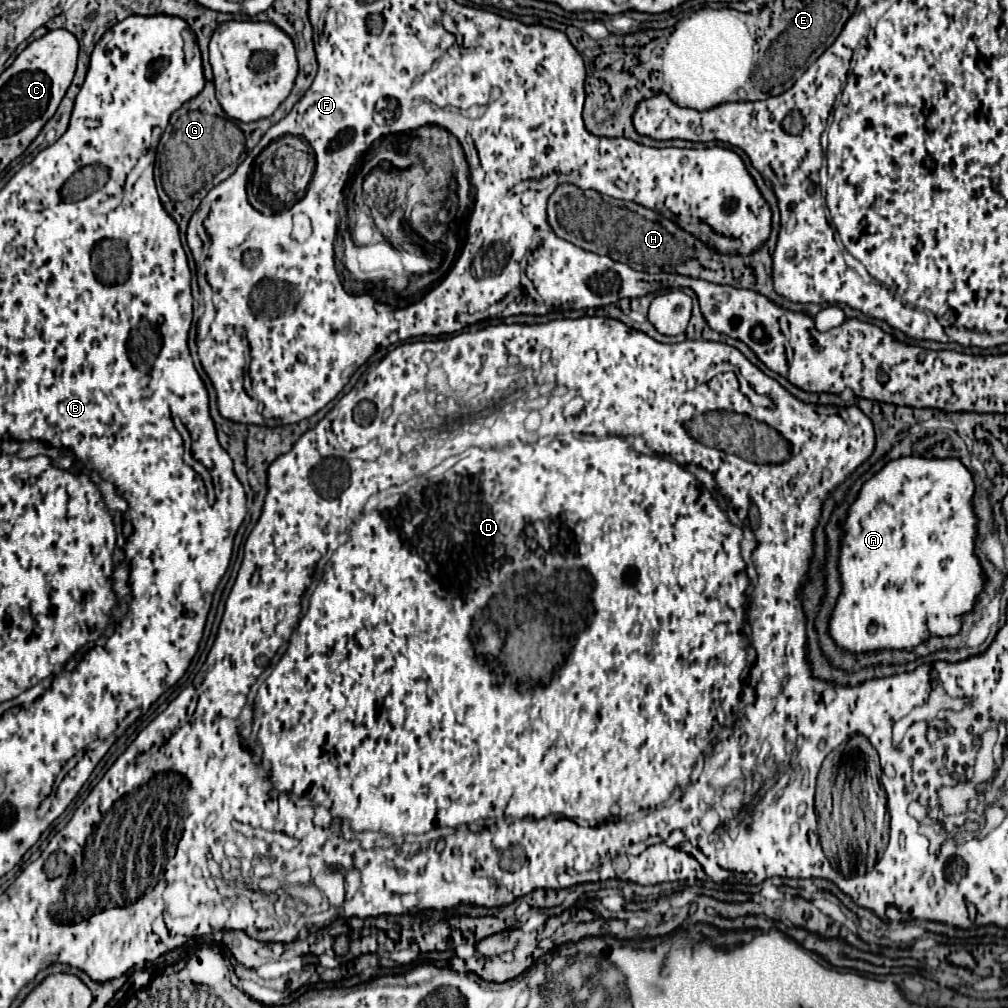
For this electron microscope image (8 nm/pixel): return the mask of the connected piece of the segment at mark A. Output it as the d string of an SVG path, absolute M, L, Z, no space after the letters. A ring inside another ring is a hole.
M902 456L898 460L890 460L882 470L878 470L870 480L866 480L856 496L856 500L848 508L846 522L842 522L842 546L840 546L840 580L842 580L842 592L832 608L830 622L828 622L828 634L836 642L838 648L852 652L852 654L866 654L866 652L882 652L882 650L914 650L922 642L928 642L930 638L946 638L960 632L964 616L974 610L974 604L984 590L986 576L982 570L982 562L976 554L976 530L978 530L978 516L974 512L974 474L962 464L958 458L924 458L924 456ZM918 478L930 478L930 508L926 508L926 494L922 494L922 500L918 496L916 482Z

